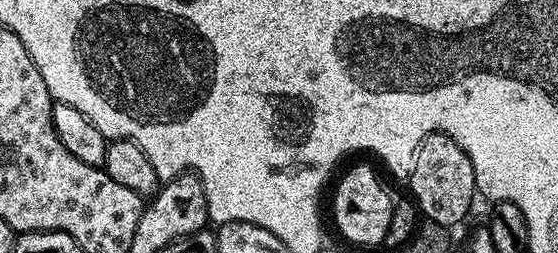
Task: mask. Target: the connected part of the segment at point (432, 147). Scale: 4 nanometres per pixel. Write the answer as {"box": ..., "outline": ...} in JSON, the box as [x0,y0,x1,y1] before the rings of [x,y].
{"box":[408,133,477,229],"outline":[[[433,133],[419,145],[408,184],[427,220],[452,229],[464,220],[476,198],[477,185],[472,161],[455,141],[445,133]]]}

